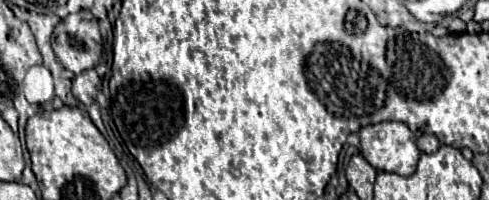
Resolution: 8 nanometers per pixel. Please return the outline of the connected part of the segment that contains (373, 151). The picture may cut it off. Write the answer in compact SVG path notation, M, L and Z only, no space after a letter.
M383 121L367 125L359 131L359 151L377 169L397 175L413 175L421 151L417 149L415 135L405 123Z

